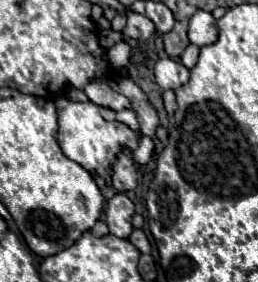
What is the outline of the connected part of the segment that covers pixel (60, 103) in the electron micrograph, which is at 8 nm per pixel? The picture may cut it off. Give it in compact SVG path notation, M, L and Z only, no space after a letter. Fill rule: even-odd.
M63 94L55 100L55 108L57 108L57 116L59 116L57 140L59 140L63 154L69 160L81 164L93 176L101 176L101 174L105 174L107 168L111 168L111 164L119 152L119 146L127 144L131 150L135 150L135 146L139 144L139 134L135 130L131 130L127 124L121 124L117 120L107 122L99 112L101 108L93 102L73 102Z

